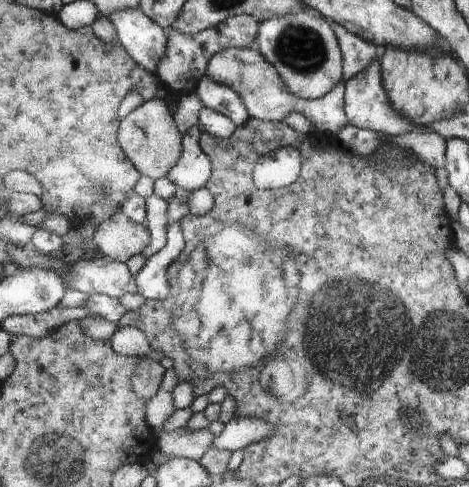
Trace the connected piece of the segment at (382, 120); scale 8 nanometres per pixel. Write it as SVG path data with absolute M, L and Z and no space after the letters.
M380 60L372 61L345 85L345 111L352 125L361 129L380 131L388 137L398 137L418 128L416 123L412 123L405 115L400 115L393 109L393 104L384 86Z

